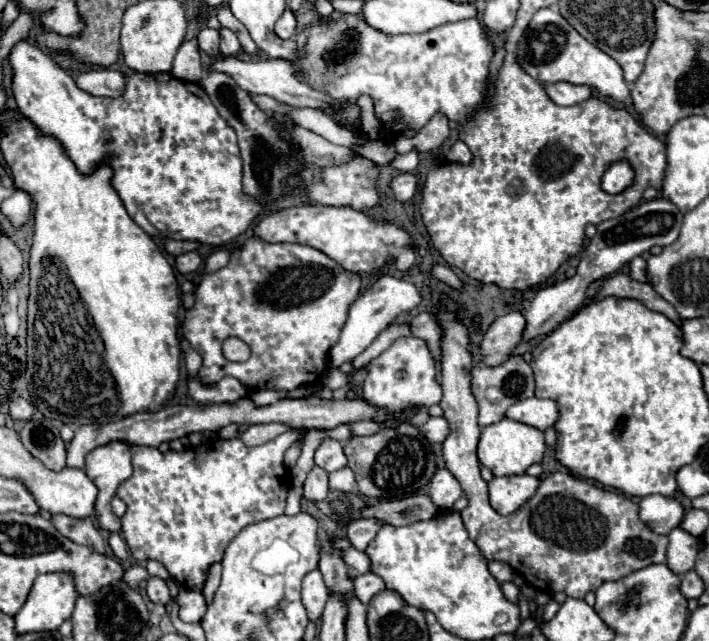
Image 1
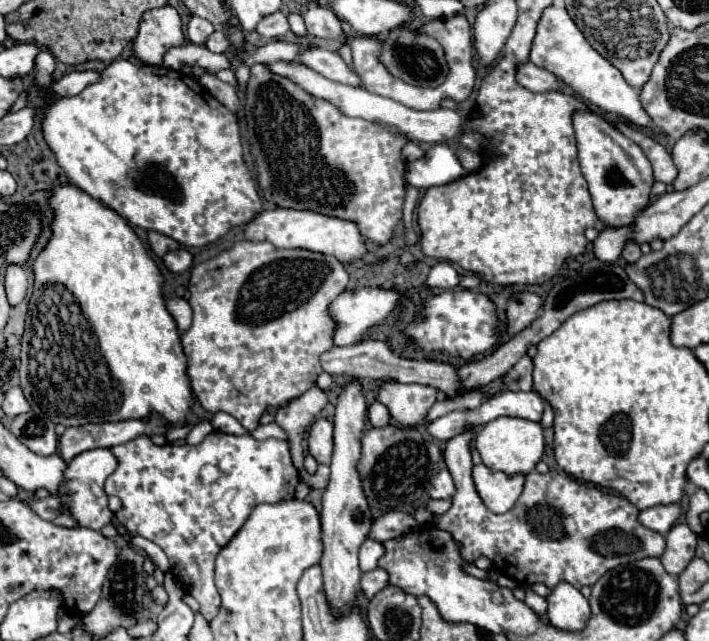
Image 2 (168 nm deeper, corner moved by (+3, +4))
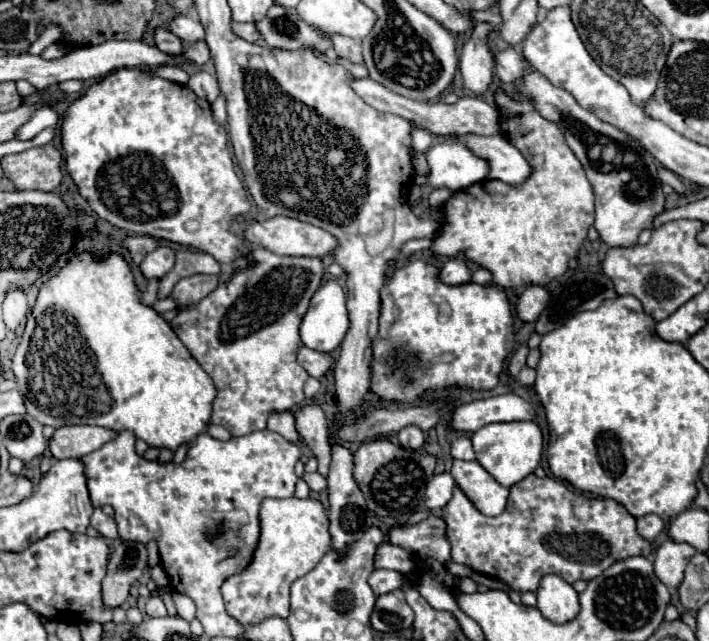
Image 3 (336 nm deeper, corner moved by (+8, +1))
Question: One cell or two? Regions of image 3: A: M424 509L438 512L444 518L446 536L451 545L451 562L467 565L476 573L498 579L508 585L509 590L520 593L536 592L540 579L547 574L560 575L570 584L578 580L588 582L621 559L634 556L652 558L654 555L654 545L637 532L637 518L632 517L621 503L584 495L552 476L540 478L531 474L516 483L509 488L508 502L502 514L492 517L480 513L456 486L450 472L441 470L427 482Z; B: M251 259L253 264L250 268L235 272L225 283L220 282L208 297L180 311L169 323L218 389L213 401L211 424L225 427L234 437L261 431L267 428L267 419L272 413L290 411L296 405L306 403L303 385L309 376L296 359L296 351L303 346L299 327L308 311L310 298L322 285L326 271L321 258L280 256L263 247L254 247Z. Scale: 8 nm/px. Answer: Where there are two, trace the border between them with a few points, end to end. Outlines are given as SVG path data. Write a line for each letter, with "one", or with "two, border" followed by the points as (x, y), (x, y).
A: two, border (457, 486), (452, 491), (447, 503), (437, 511)
B: one

